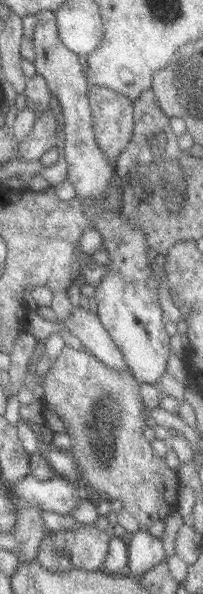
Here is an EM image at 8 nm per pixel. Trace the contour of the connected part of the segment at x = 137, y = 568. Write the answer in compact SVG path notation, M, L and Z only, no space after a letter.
M139 530L131 534L126 542L127 576L139 576L149 567L164 561L164 549L159 539L151 536L146 530Z

